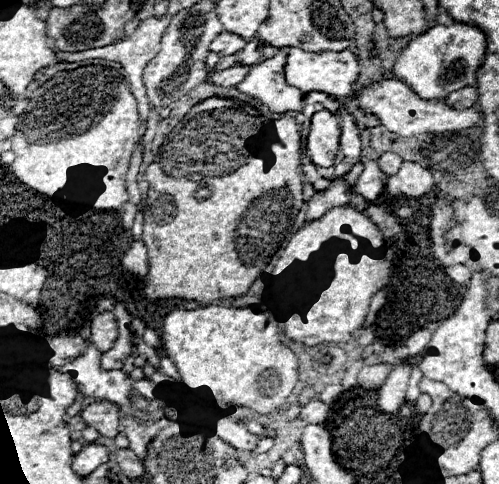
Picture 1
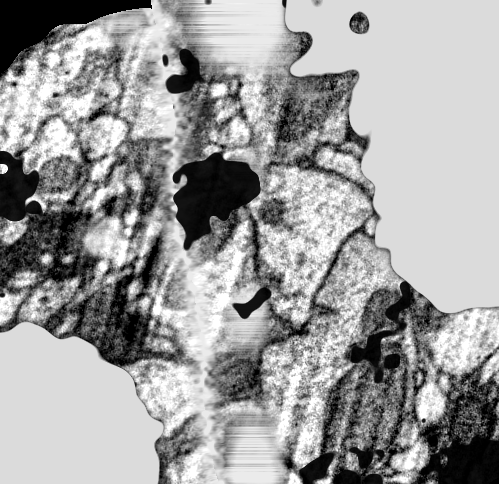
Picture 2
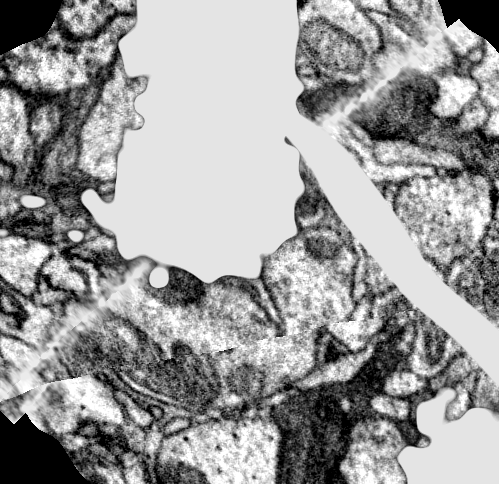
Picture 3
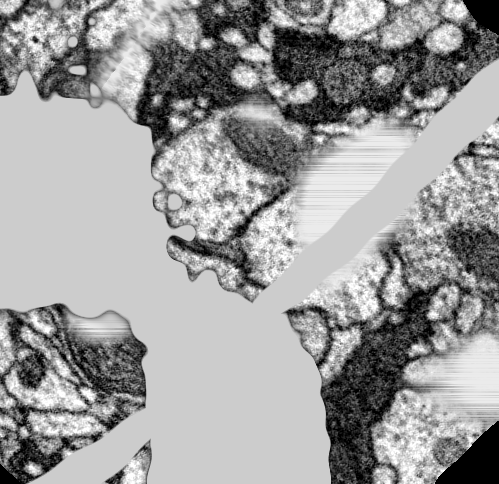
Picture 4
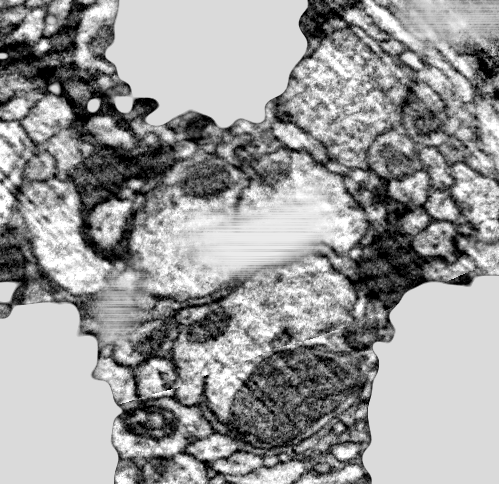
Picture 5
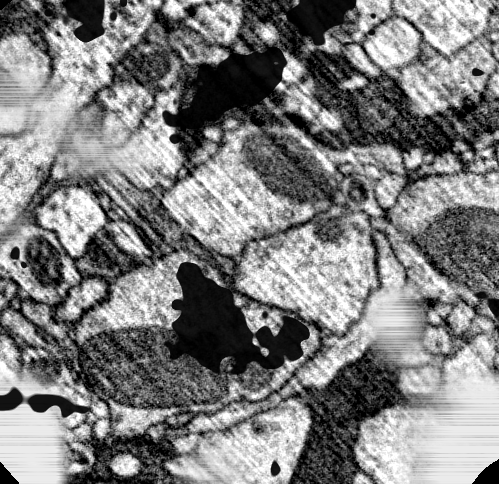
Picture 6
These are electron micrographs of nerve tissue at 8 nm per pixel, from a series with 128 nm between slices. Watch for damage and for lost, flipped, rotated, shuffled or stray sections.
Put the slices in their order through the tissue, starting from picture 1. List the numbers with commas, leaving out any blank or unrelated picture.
1, 3, 5, 4, 6, 2

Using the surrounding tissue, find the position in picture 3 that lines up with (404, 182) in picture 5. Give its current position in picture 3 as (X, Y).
(421, 342)

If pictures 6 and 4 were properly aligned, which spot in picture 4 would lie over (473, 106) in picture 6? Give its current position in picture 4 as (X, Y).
(428, 56)

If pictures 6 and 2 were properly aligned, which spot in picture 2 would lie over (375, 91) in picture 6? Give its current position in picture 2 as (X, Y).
(150, 152)

